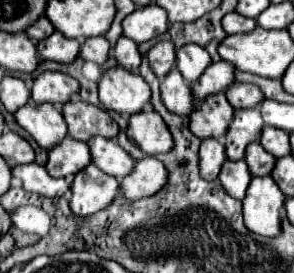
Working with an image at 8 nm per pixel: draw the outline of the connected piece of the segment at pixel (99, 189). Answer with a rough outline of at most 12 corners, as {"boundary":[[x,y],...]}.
{"boundary":[[93,164],[71,182],[69,208],[89,216],[111,204],[119,182]]}

